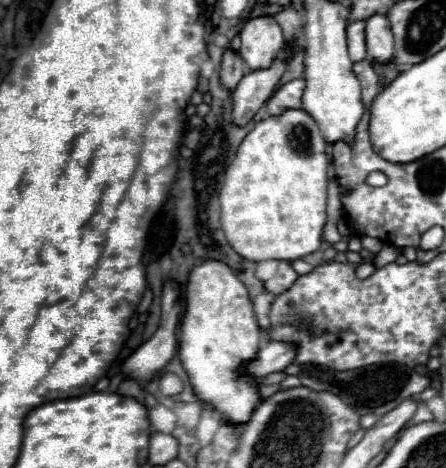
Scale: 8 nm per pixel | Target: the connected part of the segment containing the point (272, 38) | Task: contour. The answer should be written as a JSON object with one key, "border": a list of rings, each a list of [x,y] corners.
{"border":[[[258,16],[244,24],[240,56],[252,70],[268,68],[284,48],[284,34],[272,16]]]}

